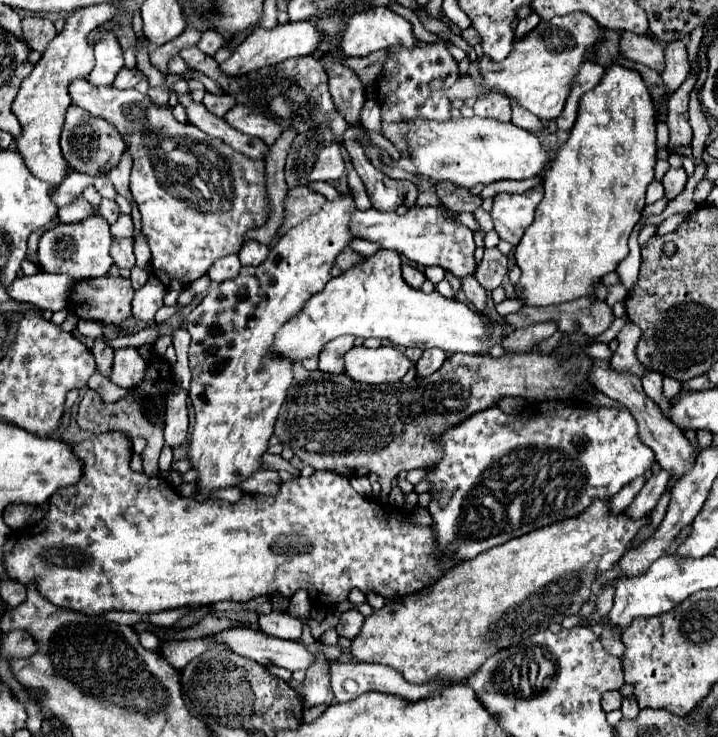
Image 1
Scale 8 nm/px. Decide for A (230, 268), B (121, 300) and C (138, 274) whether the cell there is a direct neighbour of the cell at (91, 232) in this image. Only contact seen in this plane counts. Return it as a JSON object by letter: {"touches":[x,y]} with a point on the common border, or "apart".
{"A":"apart","B":{"touches":[93,277]},"C":"apart"}

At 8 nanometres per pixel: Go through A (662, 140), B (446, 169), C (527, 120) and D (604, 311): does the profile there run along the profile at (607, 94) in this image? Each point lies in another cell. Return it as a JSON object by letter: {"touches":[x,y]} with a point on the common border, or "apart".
{"A":{"touches":[655,136]},"B":{"touches":[547,165]},"C":"apart","D":{"touches":[559,303]}}

